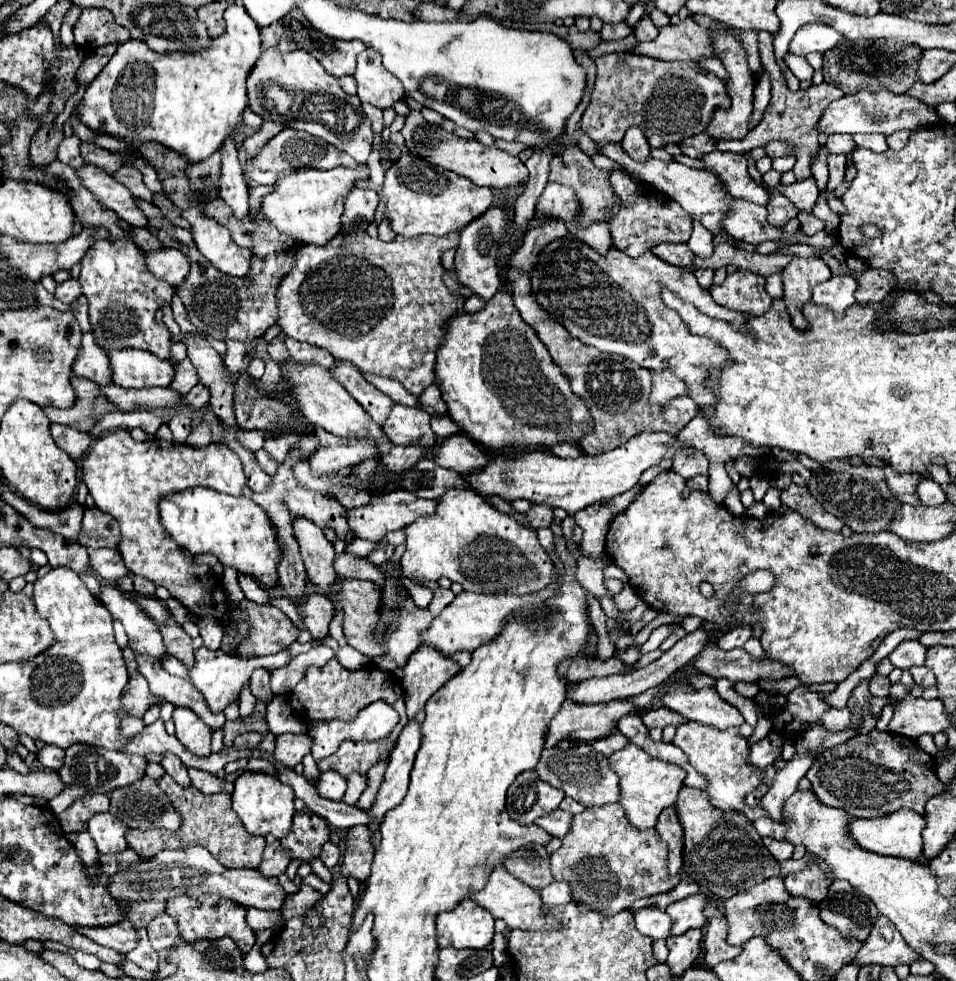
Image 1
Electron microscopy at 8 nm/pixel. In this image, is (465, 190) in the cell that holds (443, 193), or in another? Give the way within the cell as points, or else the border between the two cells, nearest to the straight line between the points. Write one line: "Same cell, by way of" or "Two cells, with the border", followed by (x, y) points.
Same cell, by way of (454, 194)

